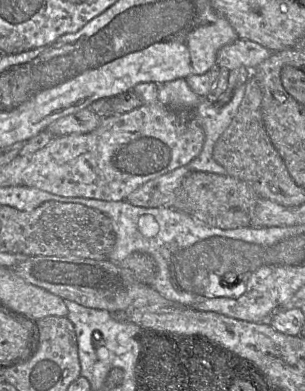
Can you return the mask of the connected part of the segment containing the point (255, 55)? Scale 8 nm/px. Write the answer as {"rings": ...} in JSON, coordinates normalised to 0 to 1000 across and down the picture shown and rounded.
{"rings":[[[777,100],[721,123],[708,141],[708,166],[751,179],[784,171],[833,176],[889,143],[895,133],[846,110]]]}

